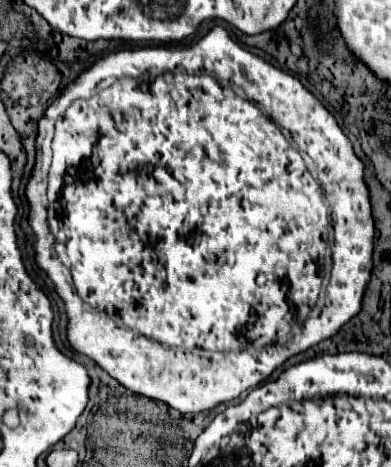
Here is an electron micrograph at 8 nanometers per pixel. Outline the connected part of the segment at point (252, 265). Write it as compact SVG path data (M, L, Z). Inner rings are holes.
M219 25L213 27L201 41L183 47L137 47L114 51L96 61L63 88L37 123L35 165L25 187L25 197L29 203L27 223L33 231L35 263L53 281L57 297L63 299L65 303L67 341L71 349L93 359L103 371L107 371L125 389L137 395L145 395L149 399L161 401L177 409L179 413L201 413L201 411L215 409L221 403L235 401L243 391L249 391L261 385L263 381L267 381L273 375L273 371L279 365L283 365L291 355L307 351L319 341L333 337L349 319L353 319L361 311L361 301L369 285L371 269L373 269L375 221L371 213L369 187L365 183L365 165L355 155L349 137L341 131L331 111L297 77L273 67L265 59L237 45L229 33ZM227 45L229 45L229 55L233 57L229 65L225 59ZM107 78L115 78L113 85L95 93L95 87ZM237 87L243 91L245 97L241 97L235 91ZM53 123L55 123L55 137L51 143ZM203 207L211 207L211 221L203 221ZM329 207L333 209L335 247L333 247L333 277L327 287L327 293L329 293L327 307L321 311L317 319L305 321L303 333L299 339L295 339L295 343L283 345L283 341L291 335L293 327L297 325L301 305L313 307L317 303L319 287L321 287L321 267L317 267L317 263L323 263L325 259L325 247L327 247L325 243L329 239L329 233L327 233L327 225L329 225L327 209ZM87 305L95 307L97 311L87 309Z

